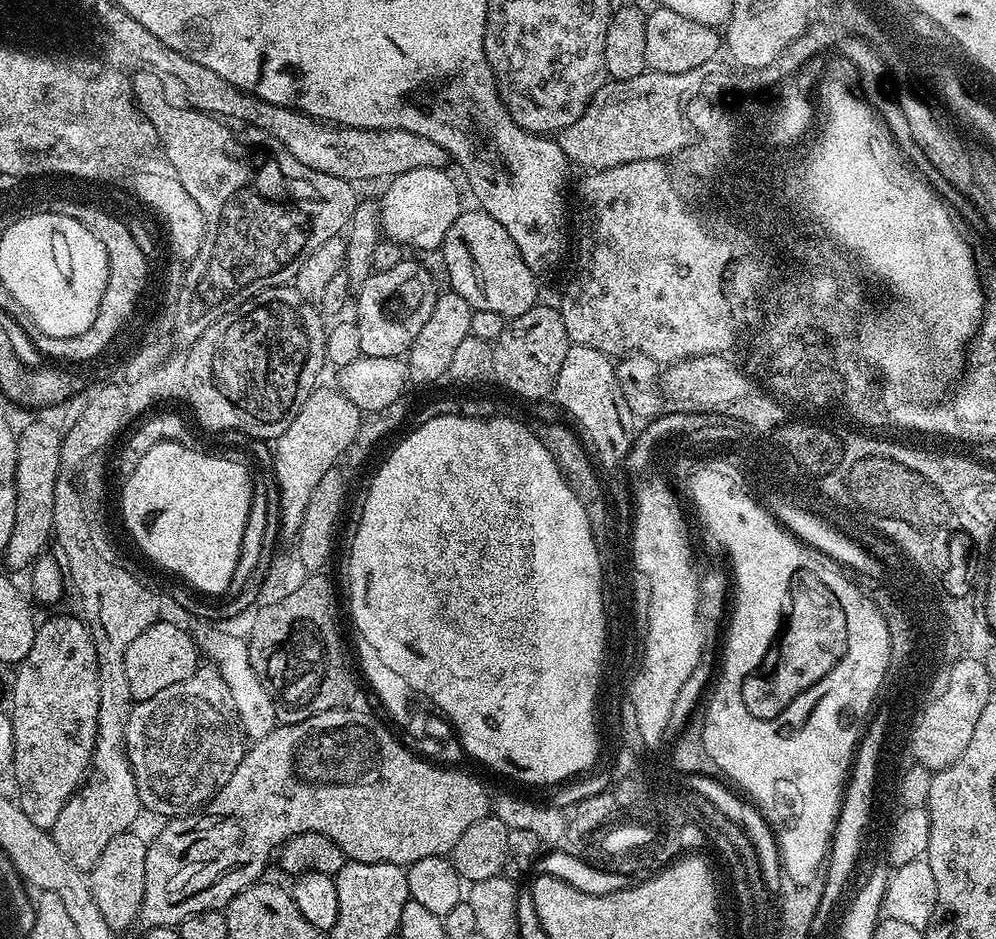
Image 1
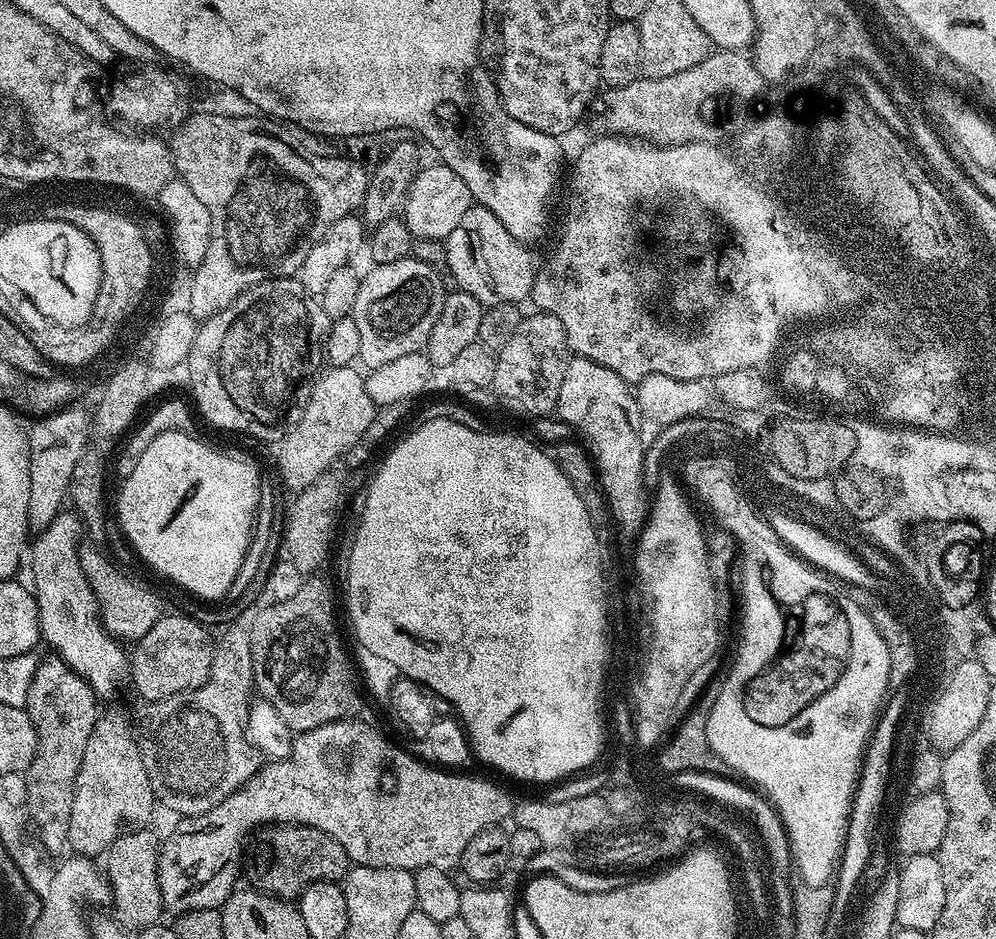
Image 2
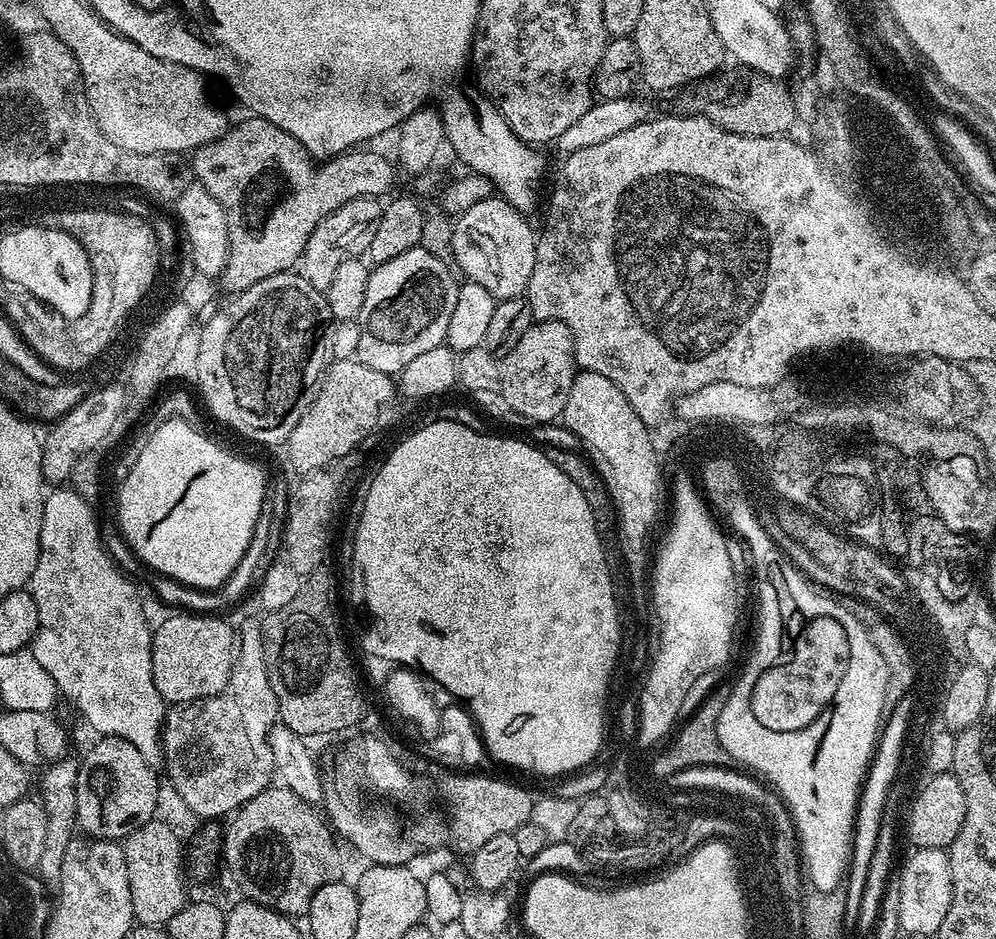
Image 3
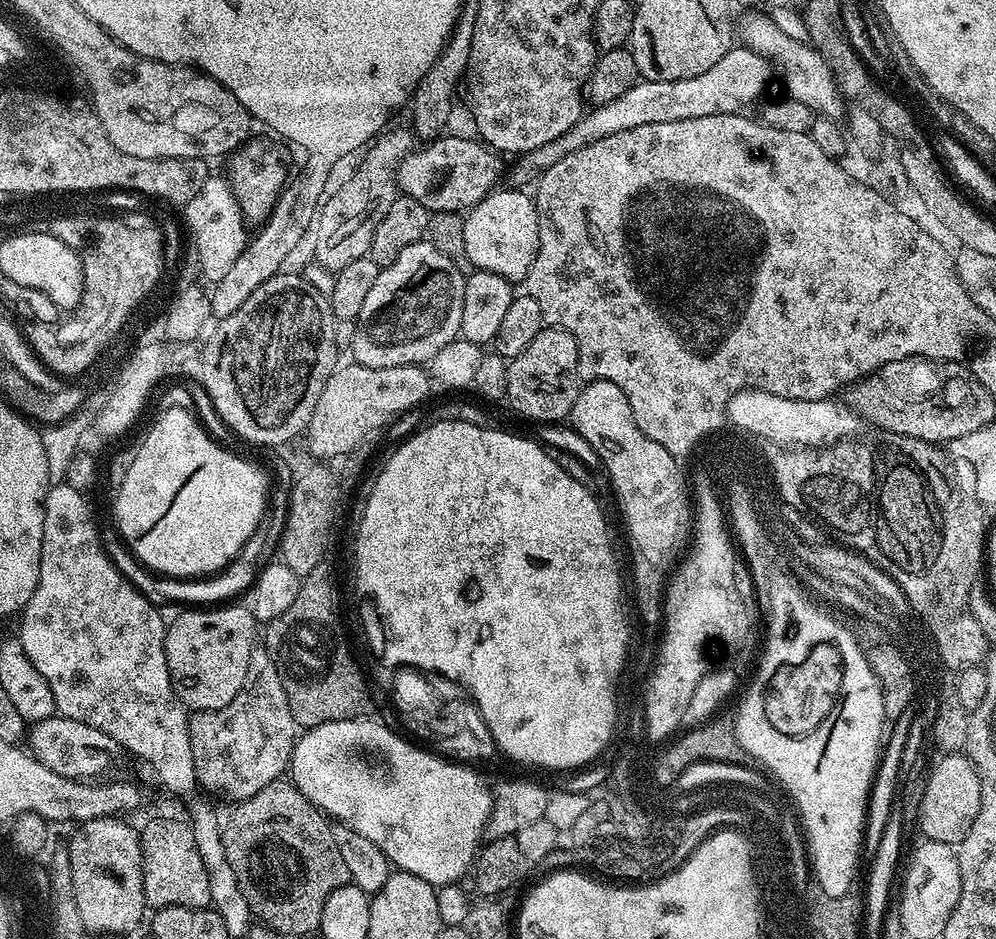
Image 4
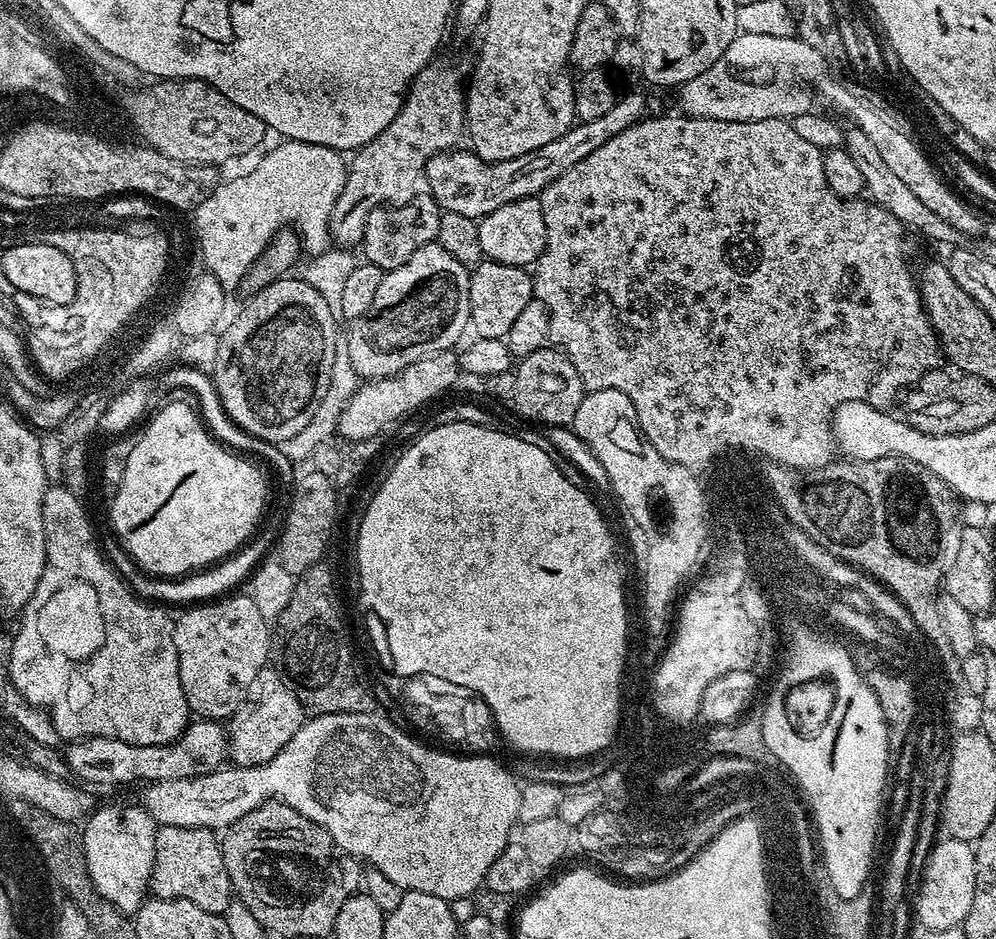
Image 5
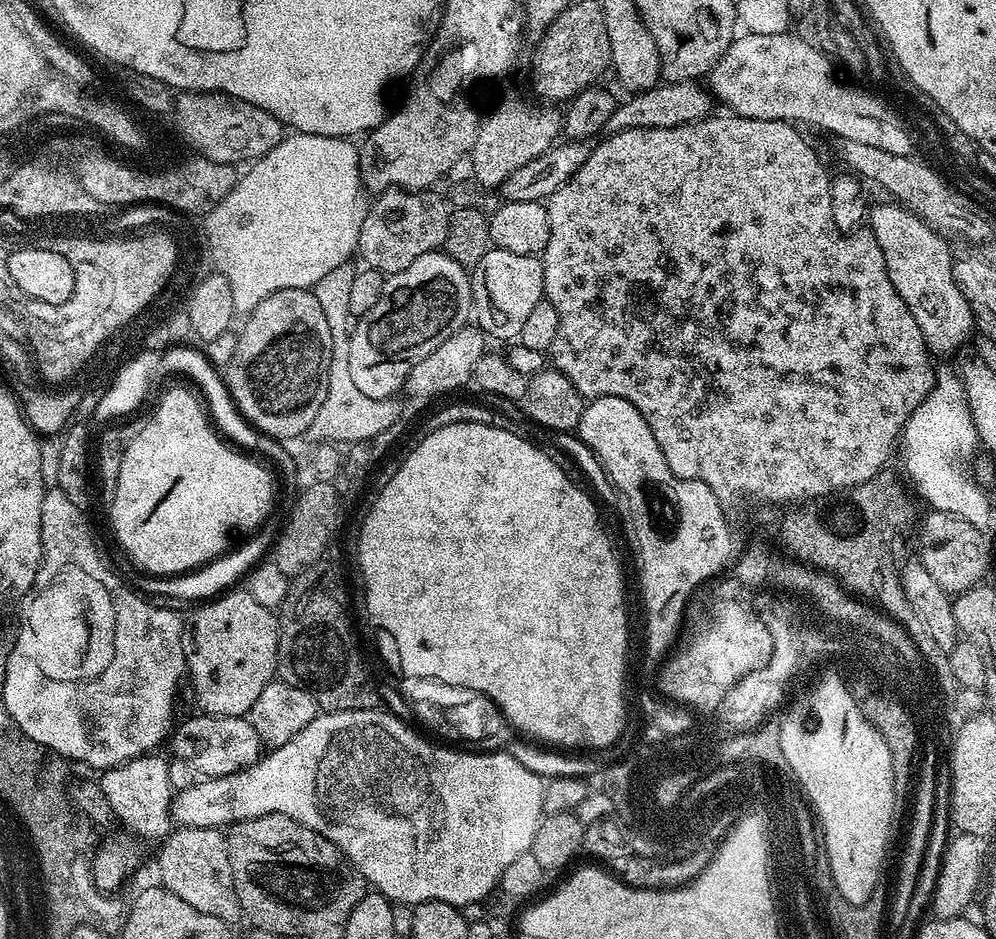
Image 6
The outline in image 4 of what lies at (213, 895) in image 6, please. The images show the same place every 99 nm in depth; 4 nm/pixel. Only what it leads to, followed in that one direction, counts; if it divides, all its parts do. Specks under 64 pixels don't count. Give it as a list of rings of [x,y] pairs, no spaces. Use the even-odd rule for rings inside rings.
[[[156,816],[139,829],[144,855],[144,903],[149,909],[186,906],[207,908],[211,905],[210,878],[194,842],[194,830],[187,819]]]

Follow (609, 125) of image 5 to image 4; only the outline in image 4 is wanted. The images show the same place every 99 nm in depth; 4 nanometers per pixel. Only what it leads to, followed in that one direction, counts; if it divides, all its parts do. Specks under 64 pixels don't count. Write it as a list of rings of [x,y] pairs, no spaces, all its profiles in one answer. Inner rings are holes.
[[[445,134],[431,142],[425,143],[423,146],[417,147],[415,150],[408,153],[405,159],[401,162],[398,167],[396,167],[396,186],[397,189],[403,195],[409,196],[410,198],[414,198],[414,202],[422,202],[422,206],[426,206],[428,208],[429,213],[433,212],[459,212],[461,214],[467,213],[469,210],[475,208],[478,202],[482,202],[494,189],[501,183],[500,175],[505,175],[506,172],[506,164],[504,168],[504,164],[500,160],[501,157],[497,155],[493,149],[485,146],[479,139],[473,138],[473,140],[467,140],[464,136],[451,136],[451,134]]]

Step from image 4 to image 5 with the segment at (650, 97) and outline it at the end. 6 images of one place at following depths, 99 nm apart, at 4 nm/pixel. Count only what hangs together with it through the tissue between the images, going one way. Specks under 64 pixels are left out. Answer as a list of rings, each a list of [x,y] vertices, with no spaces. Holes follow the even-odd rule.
[[[741,31],[726,46],[726,54],[710,66],[698,78],[680,85],[679,95],[684,95],[683,111],[690,116],[701,116],[707,120],[725,120],[726,122],[758,122],[766,118],[791,121],[793,116],[806,114],[817,107],[816,91],[824,88],[826,82],[819,79],[820,57],[813,49],[805,47],[804,41],[795,34],[790,37],[752,34]]]

